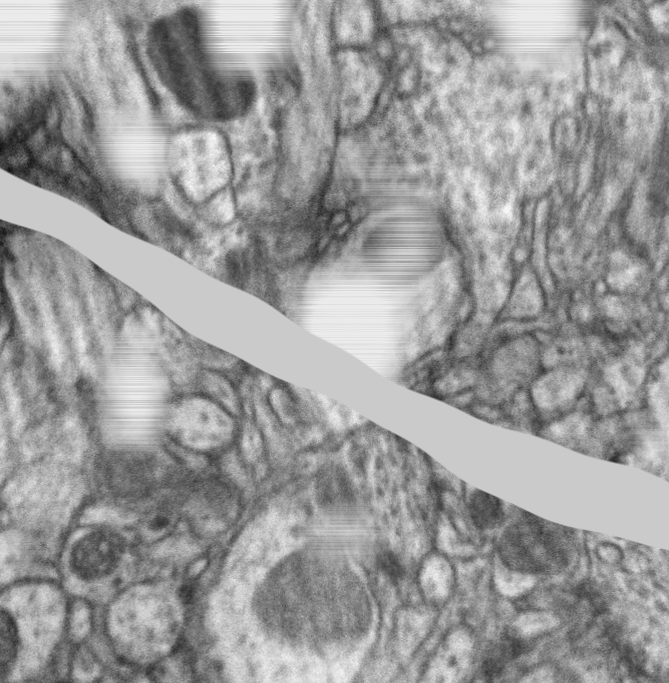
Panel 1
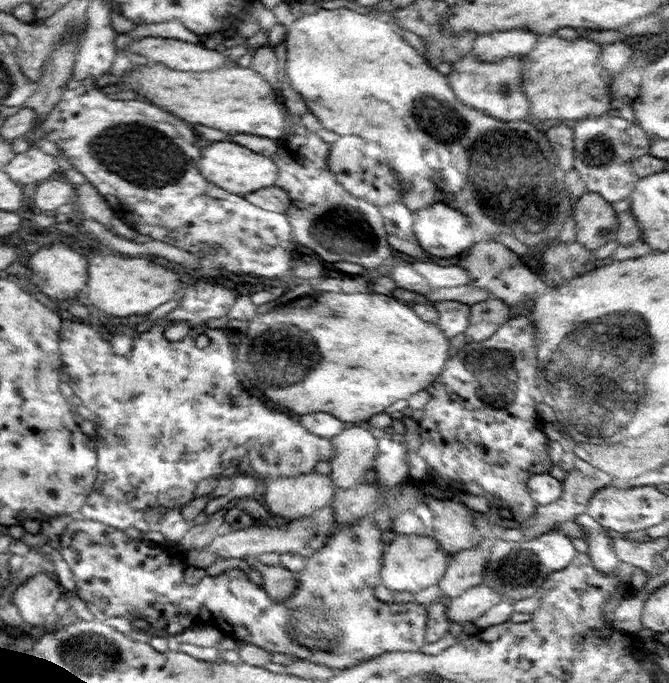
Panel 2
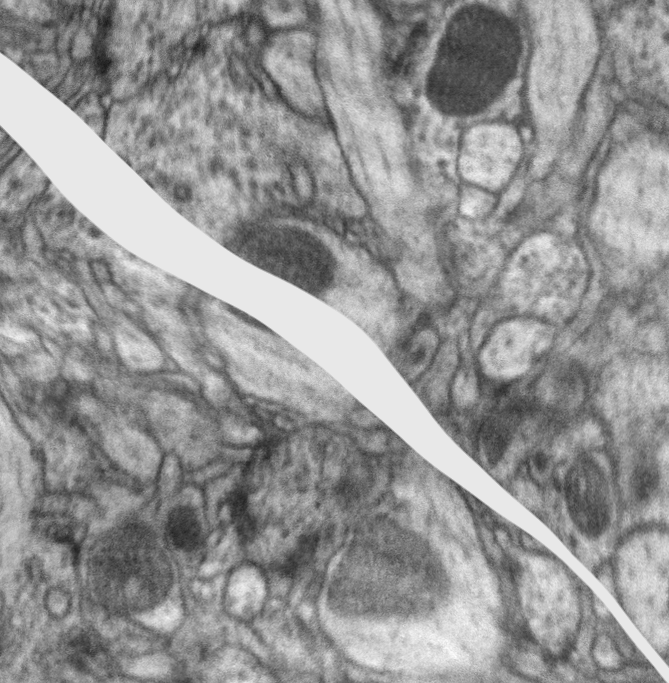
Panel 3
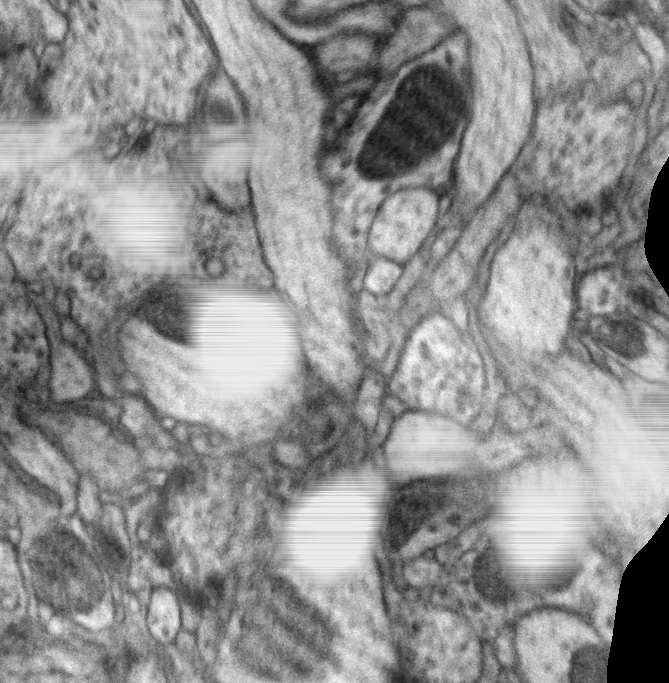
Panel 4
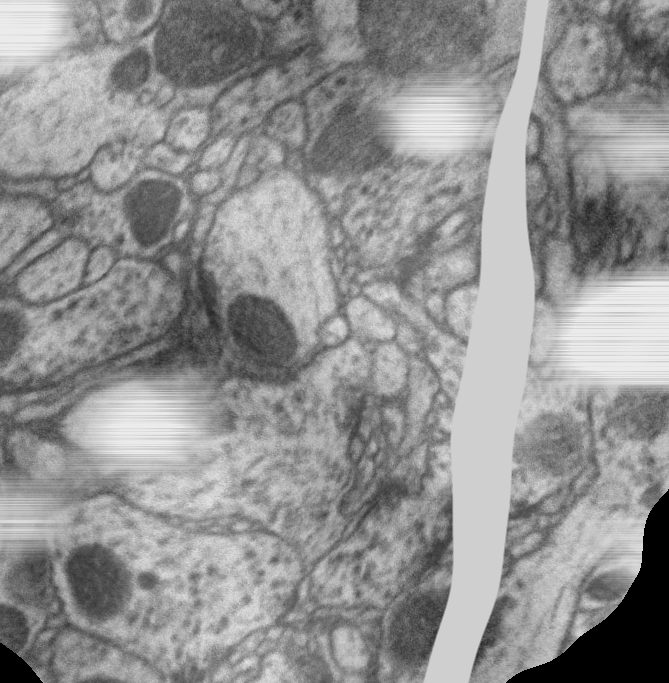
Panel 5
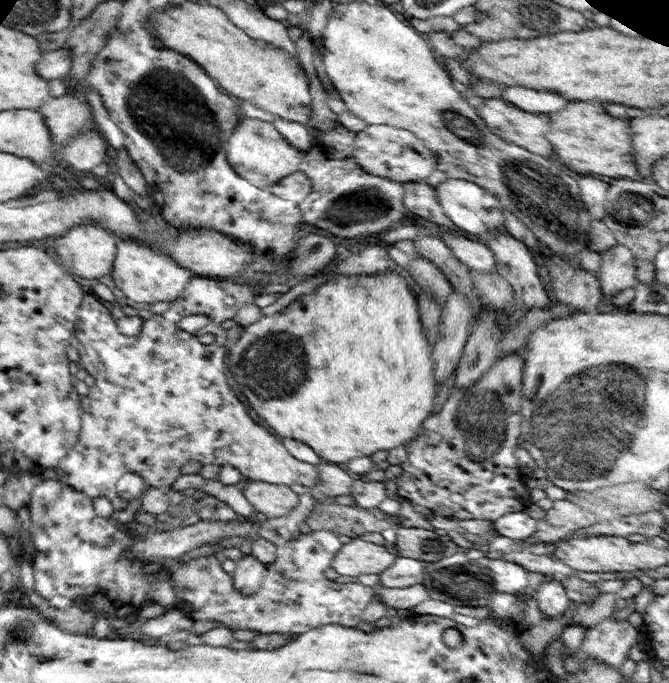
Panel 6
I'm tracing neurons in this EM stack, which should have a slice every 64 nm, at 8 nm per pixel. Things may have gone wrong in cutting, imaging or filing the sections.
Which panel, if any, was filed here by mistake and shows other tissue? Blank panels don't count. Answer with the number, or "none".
none

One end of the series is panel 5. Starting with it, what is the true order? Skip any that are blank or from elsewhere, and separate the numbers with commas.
5, 2, 6, 1, 3, 4

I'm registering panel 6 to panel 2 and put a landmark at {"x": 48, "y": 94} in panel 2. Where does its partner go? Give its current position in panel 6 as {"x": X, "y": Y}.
{"x": 97, "y": 27}

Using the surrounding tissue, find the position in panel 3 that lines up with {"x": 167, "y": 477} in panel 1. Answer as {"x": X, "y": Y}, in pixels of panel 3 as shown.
{"x": 539, "y": 402}

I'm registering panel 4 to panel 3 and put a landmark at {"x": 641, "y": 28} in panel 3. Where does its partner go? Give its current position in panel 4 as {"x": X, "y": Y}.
{"x": 567, "y": 122}

